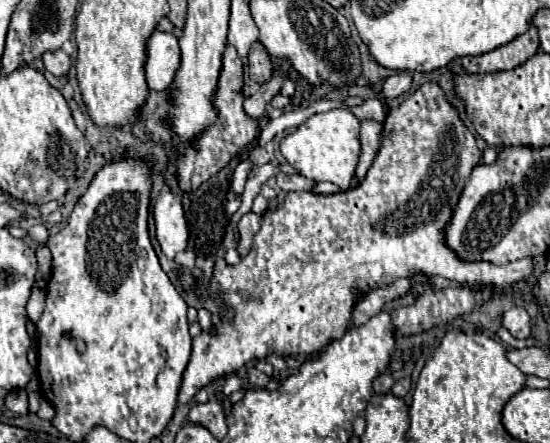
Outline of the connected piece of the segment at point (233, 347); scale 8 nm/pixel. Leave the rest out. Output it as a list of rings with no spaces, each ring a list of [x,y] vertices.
[[[423,84],[413,96],[409,96],[403,104],[399,104],[397,108],[391,108],[385,122],[383,122],[383,136],[381,136],[381,148],[373,160],[373,166],[369,168],[365,180],[359,182],[357,188],[351,188],[351,190],[345,190],[345,192],[337,192],[337,194],[329,194],[329,196],[321,196],[321,194],[313,194],[313,192],[289,192],[285,196],[285,202],[283,202],[283,208],[277,208],[277,210],[267,210],[263,214],[263,224],[261,224],[261,230],[259,234],[255,236],[255,242],[253,242],[253,250],[241,258],[241,262],[237,266],[229,266],[225,264],[225,260],[217,260],[215,264],[215,270],[213,270],[213,284],[215,284],[215,290],[221,292],[221,298],[225,300],[225,304],[229,308],[233,308],[235,316],[233,316],[233,322],[221,322],[221,326],[215,330],[215,336],[207,334],[207,332],[201,332],[199,336],[193,338],[193,354],[191,354],[191,360],[187,364],[187,370],[183,374],[183,384],[181,384],[181,392],[179,392],[179,404],[187,404],[193,400],[193,396],[197,394],[199,388],[207,386],[207,382],[223,376],[223,374],[233,374],[235,370],[239,370],[243,364],[247,364],[249,360],[253,358],[261,358],[261,356],[269,356],[269,354],[315,354],[315,352],[321,352],[323,348],[327,348],[333,340],[339,340],[345,330],[349,328],[349,322],[351,322],[351,310],[353,310],[353,304],[355,304],[355,298],[359,296],[359,292],[367,292],[367,286],[385,286],[389,282],[397,278],[403,278],[403,276],[409,276],[409,274],[425,274],[425,276],[431,276],[431,274],[437,274],[437,276],[443,276],[443,278],[449,278],[449,280],[455,280],[459,284],[493,284],[493,286],[501,286],[501,288],[509,288],[513,286],[517,280],[527,280],[531,276],[531,260],[529,258],[523,258],[523,260],[517,260],[517,262],[509,262],[509,264],[489,264],[489,262],[465,262],[461,260],[447,244],[445,244],[445,228],[449,226],[449,220],[453,216],[453,208],[457,206],[457,200],[461,196],[461,192],[465,190],[465,184],[473,172],[473,168],[479,164],[481,160],[481,152],[475,144],[475,136],[465,128],[465,124],[461,122],[457,110],[445,100],[443,96],[443,90],[437,86],[437,84]]]

